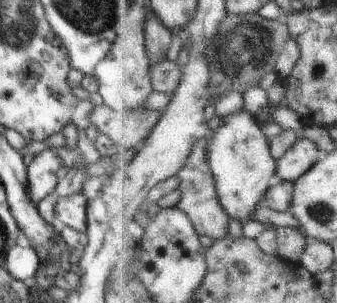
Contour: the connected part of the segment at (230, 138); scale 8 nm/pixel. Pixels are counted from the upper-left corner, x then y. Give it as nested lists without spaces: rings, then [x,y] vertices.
[[[244,109],[237,114],[228,115],[225,123],[216,128],[214,136],[210,139],[209,163],[218,181],[221,203],[228,210],[232,219],[238,219],[243,223],[253,220],[257,211],[263,207],[264,199],[271,191],[271,179],[277,175],[279,169],[278,160],[272,154],[271,139],[263,133],[259,121],[255,115]]]

